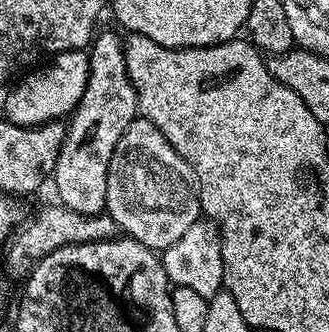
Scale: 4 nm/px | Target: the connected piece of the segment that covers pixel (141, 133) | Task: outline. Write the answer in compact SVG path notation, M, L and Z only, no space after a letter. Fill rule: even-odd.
M134 118L111 156L105 210L128 237L154 252L175 244L202 217L197 177L191 164L145 118Z

